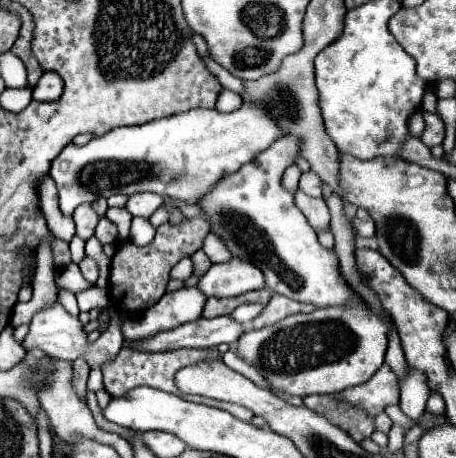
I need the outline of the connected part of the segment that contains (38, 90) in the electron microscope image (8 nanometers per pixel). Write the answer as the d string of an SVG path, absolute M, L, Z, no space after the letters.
M44 72L40 82L32 88L32 96L34 96L34 100L40 100L40 102L58 100L62 94L62 86L64 86L64 82L56 72Z

